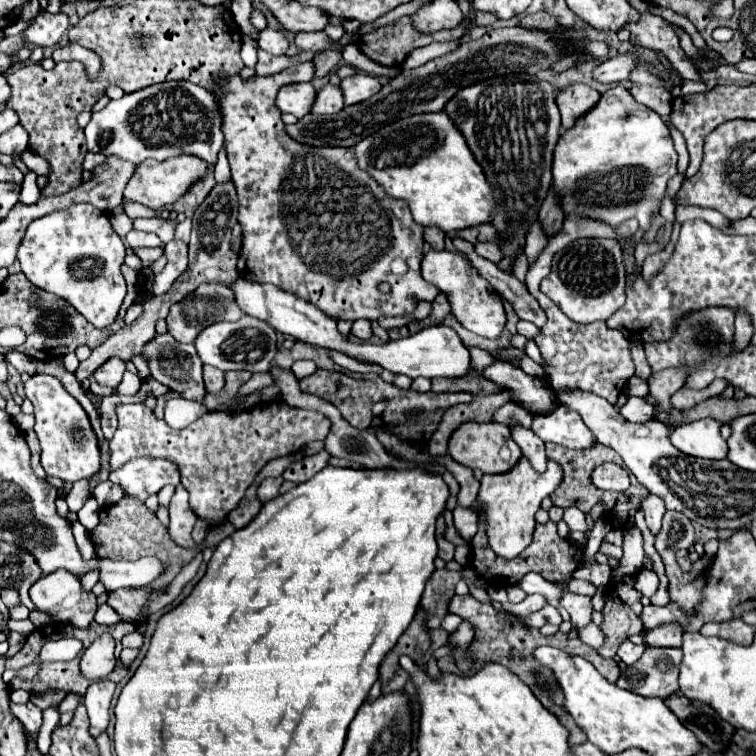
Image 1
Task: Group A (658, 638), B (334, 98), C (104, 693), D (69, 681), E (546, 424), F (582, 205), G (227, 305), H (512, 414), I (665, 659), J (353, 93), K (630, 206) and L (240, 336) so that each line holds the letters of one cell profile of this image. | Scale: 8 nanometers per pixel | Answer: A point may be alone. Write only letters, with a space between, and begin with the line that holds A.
A
B
C
D
E
F K
G
H
I
J
L

